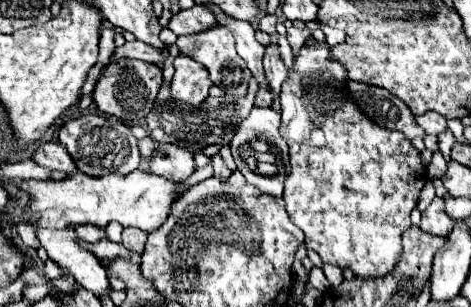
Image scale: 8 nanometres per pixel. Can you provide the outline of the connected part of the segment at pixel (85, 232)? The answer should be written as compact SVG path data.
M77 226L75 232L77 232L79 238L83 238L85 242L91 242L91 244L105 238L105 230L99 230L97 226Z

